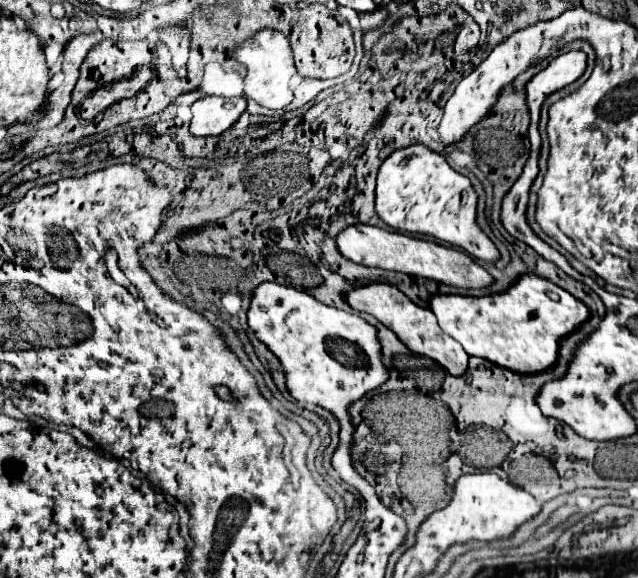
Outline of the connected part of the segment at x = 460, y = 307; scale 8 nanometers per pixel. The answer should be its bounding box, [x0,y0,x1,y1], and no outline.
[431,274,591,374]

